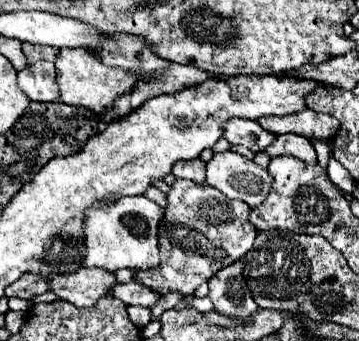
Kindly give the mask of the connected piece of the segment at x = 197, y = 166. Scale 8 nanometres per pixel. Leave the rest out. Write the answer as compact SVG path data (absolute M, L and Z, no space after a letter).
M189 159L189 161L179 161L175 163L173 175L177 179L189 179L195 183L205 183L205 161L203 159Z

